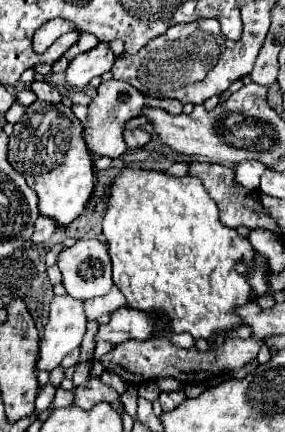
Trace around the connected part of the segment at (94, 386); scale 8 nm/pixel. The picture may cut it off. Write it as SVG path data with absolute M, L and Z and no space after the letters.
M89 378L85 384L81 384L81 386L75 388L75 404L79 408L91 410L99 402L111 402L111 406L115 406L115 410L119 412L119 416L123 416L119 394L113 388L101 384L97 378Z

